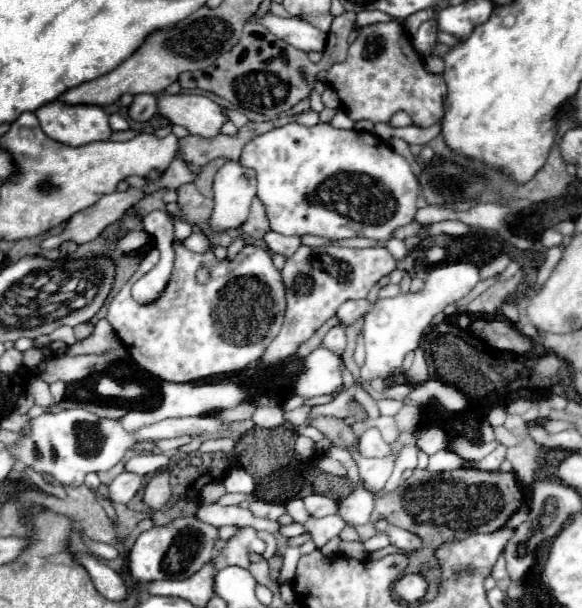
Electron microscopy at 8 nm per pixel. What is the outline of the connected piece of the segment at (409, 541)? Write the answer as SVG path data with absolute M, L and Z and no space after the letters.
M389 525L387 533L389 533L391 543L393 543L397 549L405 551L405 553L409 553L409 551L417 551L417 549L421 547L421 539L419 539L417 535L413 535L413 533L409 533L409 531L397 527L397 525Z

